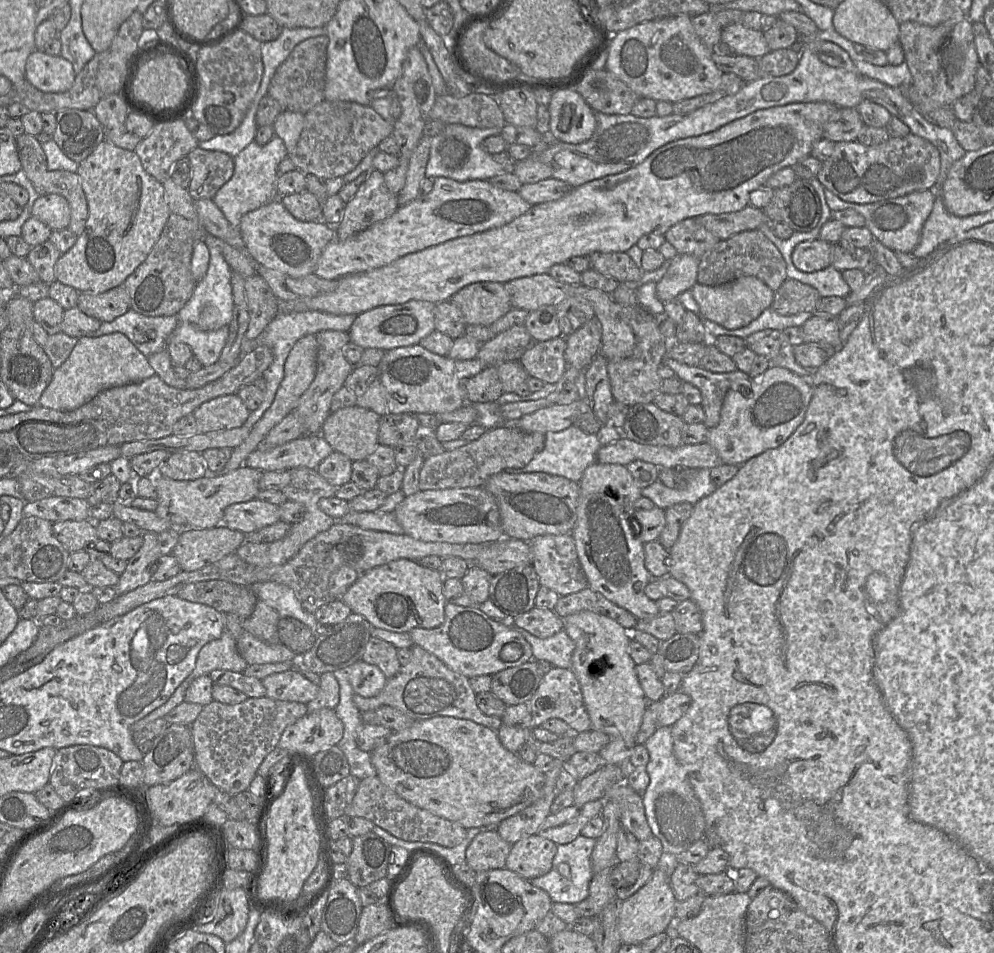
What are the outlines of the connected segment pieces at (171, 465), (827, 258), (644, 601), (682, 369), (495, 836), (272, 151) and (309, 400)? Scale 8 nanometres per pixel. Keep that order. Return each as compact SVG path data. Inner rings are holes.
M175 452L159 466L157 475L173 480L195 480L207 475L206 464L200 452Z
M820 238L804 241L796 245L792 252L792 261L803 272L814 272L831 265L832 247Z
M598 462L589 465L579 481L577 519L571 532L588 588L627 610L638 621L650 620L660 611L656 603L645 595L645 587L652 580L652 575L644 564L644 544L633 533L634 503L642 497L641 490L624 465Z
M666 357L663 363L675 372L677 378L691 383L700 390L701 406L705 413L704 424L708 429L719 423L726 393L729 390L742 390L743 386L751 383L749 374L740 370L714 373L700 366L680 363L670 357Z
M495 829L482 831L466 849L466 864L476 873L505 868L511 847Z
M274 136L267 144L260 146L255 141L248 144L234 158L234 172L231 178L216 192L212 201L222 211L225 218L239 227L241 218L247 212L278 198L276 179L278 164L288 157L284 142Z
M324 330L315 334L318 343L317 371L314 380L302 394L295 409L295 413L302 419L306 435L320 435L322 426L330 415L333 395L345 386L345 380L354 366L343 354L344 346L350 342L348 332Z

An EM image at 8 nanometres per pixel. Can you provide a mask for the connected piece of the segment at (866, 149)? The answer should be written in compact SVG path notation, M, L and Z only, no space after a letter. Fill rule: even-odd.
M909 133L874 146L859 142L836 142L833 154L822 162L816 177L824 188L844 201L872 203L933 189L939 172L938 148L930 141Z

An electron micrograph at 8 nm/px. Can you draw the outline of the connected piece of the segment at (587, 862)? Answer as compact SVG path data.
M582 835L568 844L557 845L550 872L530 880L530 883L547 892L552 903L576 905L589 897L589 884L593 876L591 855L594 848L595 840Z

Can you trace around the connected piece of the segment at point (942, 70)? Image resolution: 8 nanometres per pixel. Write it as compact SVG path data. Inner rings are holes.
M953 16L938 26L902 22L898 42L911 74L911 84L903 92L924 117L939 107L951 106L958 98L974 90L978 56L972 22L967 16Z

